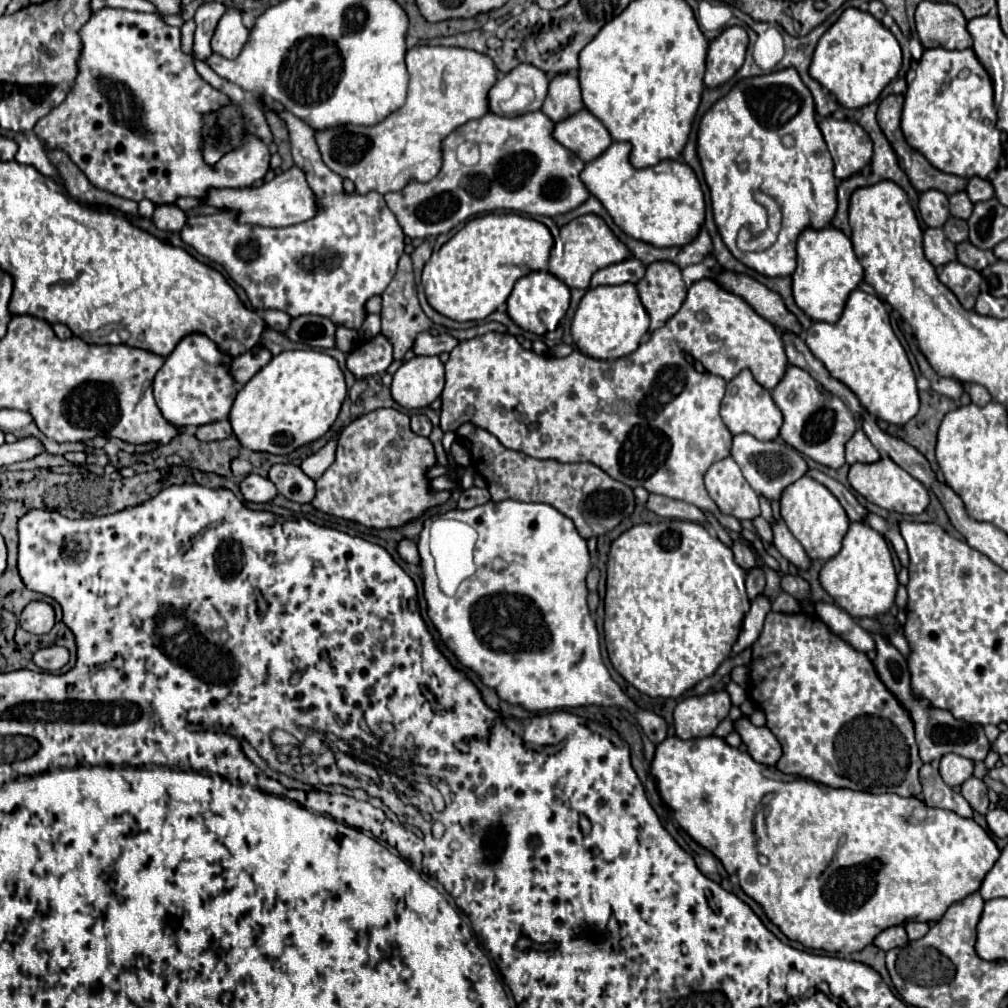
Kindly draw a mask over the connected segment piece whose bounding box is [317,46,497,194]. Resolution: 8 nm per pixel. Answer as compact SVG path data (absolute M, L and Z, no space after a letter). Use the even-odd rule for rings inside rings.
M415 46L407 50L407 70L409 70L409 92L407 104L387 116L375 126L335 126L321 130L317 134L317 144L323 156L323 162L343 178L349 178L359 194L371 190L379 194L395 192L405 188L411 180L429 182L437 176L443 162L443 140L461 124L481 118L489 112L487 94L497 82L497 68L493 60L481 52L469 48L445 48L445 46Z

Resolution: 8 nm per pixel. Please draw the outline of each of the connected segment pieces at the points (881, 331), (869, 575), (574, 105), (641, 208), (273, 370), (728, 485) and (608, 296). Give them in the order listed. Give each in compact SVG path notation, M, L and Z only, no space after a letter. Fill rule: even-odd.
M853 290L837 324L815 322L805 344L825 364L829 374L843 382L859 398L867 414L895 426L907 424L919 412L919 394L909 358L897 340L885 304L863 290Z
M853 522L849 526L841 552L821 568L819 580L835 604L853 618L873 618L887 614L895 602L899 586L885 538L863 522Z
M559 74L551 80L549 94L547 94L545 104L543 104L541 110L553 122L561 122L561 120L573 116L575 112L579 112L583 106L585 104L581 100L581 90L579 90L577 76Z
M613 142L599 158L585 164L581 180L587 190L605 206L613 222L627 236L657 248L689 244L705 222L705 200L695 172L677 160L637 170L631 166L629 154L629 142Z
M289 350L273 356L273 360L239 390L229 422L245 448L289 454L321 438L331 428L345 396L345 376L335 358L319 350Z
M725 458L721 462L715 462L707 474L705 474L705 488L709 492L709 496L713 498L713 502L719 506L719 510L723 514L731 514L737 520L755 520L761 514L759 508L759 498L753 492L753 488L745 482L737 462L733 462L733 458Z
M619 284L619 286L599 286L587 290L581 298L575 318L571 322L571 336L577 348L597 360L611 360L623 358L637 350L641 338L649 330L649 314L645 312L637 288L633 284Z

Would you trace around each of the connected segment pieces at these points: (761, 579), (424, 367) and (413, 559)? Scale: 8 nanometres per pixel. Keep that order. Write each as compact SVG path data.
M757 566L757 570L749 570L749 574L745 578L745 586L747 586L749 600L755 600L757 596L763 594L763 590L765 590L765 576L763 576L763 570L759 566Z
M415 356L393 374L391 394L403 408L427 408L441 396L445 370L439 356Z
M403 538L399 544L397 544L397 552L399 556L405 560L405 562L411 562L411 564L419 564L419 558L417 558L417 546L413 540L409 538Z

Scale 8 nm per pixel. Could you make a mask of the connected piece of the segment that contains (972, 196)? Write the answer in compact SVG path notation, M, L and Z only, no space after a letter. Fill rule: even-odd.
M969 178L969 184L967 184L967 190L969 194L969 200L971 202L983 202L983 200L989 200L995 196L995 190L993 190L993 184L985 178Z

